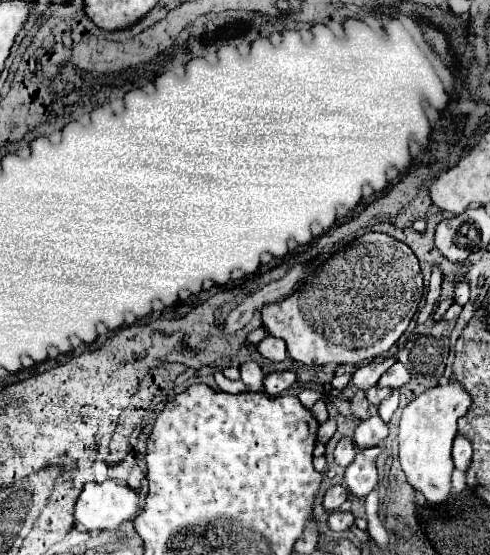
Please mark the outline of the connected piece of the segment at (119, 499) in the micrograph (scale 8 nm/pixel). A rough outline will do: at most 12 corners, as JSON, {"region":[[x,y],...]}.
{"region":[[115,479],[85,483],[73,507],[85,531],[119,529],[139,493]]}

